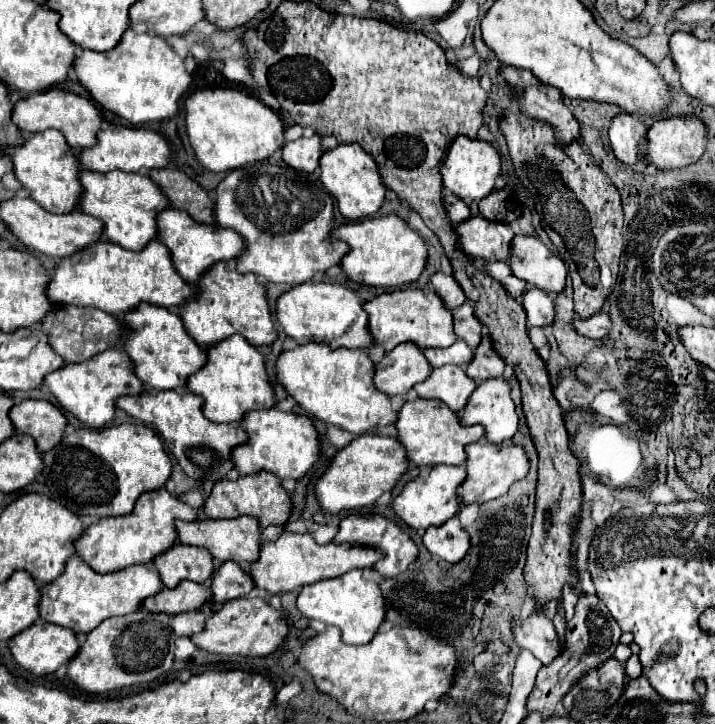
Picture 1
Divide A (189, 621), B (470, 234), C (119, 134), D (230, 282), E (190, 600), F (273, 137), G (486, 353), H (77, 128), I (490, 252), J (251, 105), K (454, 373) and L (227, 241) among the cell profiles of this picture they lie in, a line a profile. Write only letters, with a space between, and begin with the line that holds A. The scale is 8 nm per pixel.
A
B I
C
D
E
F J
G
H
K
L

